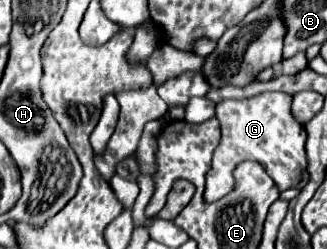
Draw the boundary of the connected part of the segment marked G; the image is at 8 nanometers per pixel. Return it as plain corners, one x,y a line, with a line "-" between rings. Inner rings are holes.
273,91
249,99
231,99
217,105
217,115
223,129
223,139
213,155
213,165
207,175
205,201
215,203
223,199
235,185
233,171
243,161
257,161
271,175
279,191
289,187
305,187
309,181
305,157
305,129
291,115
291,95

